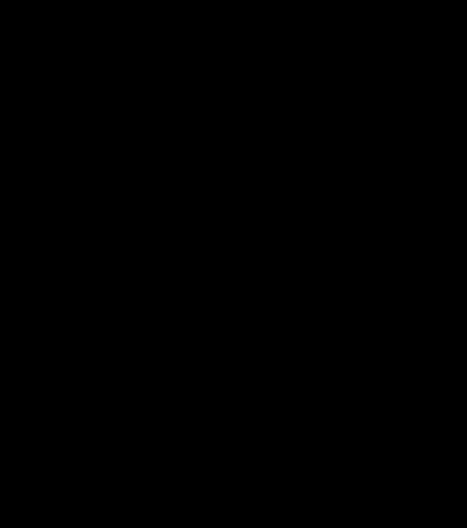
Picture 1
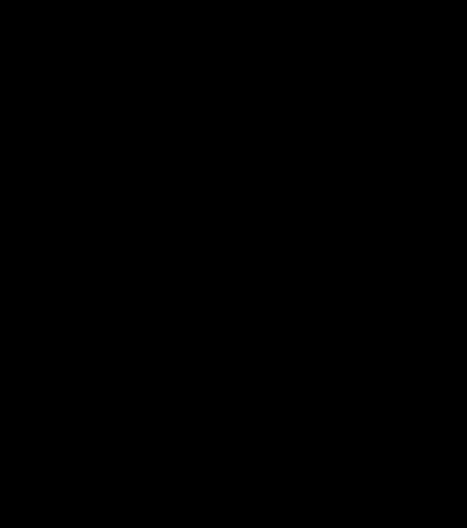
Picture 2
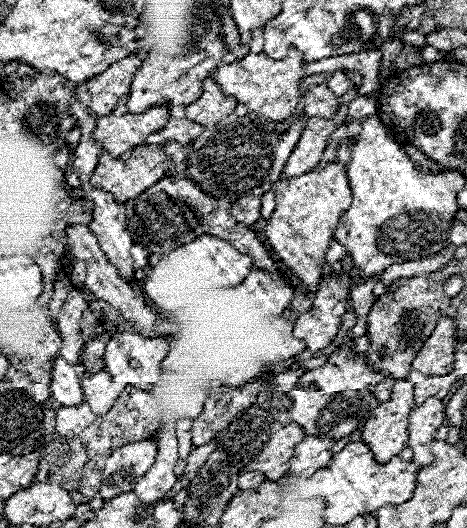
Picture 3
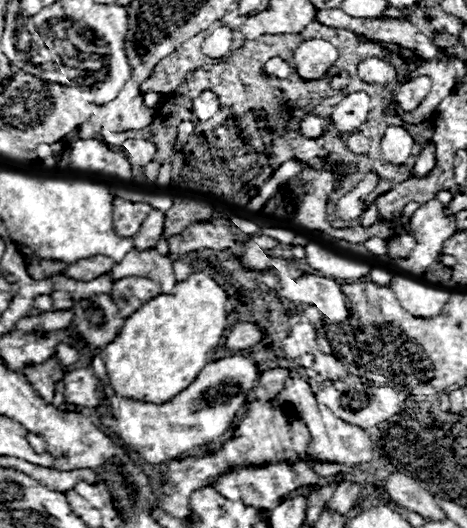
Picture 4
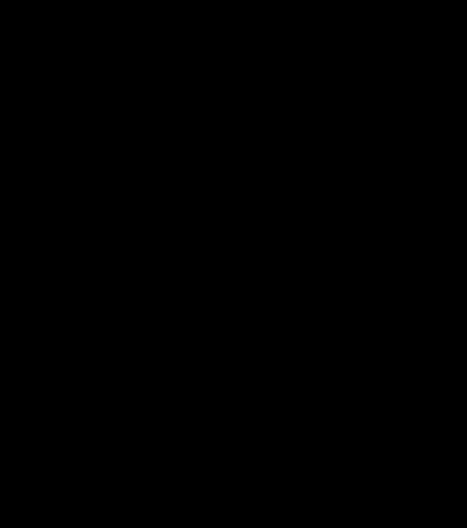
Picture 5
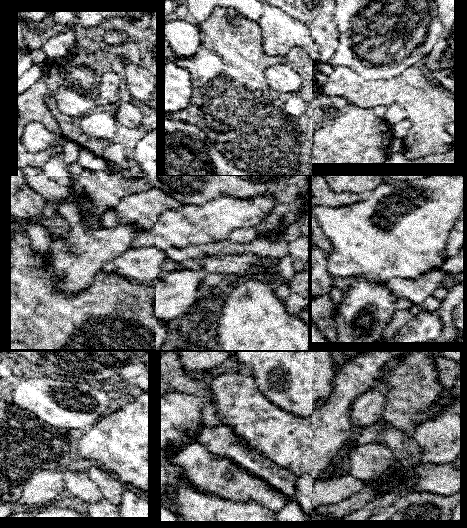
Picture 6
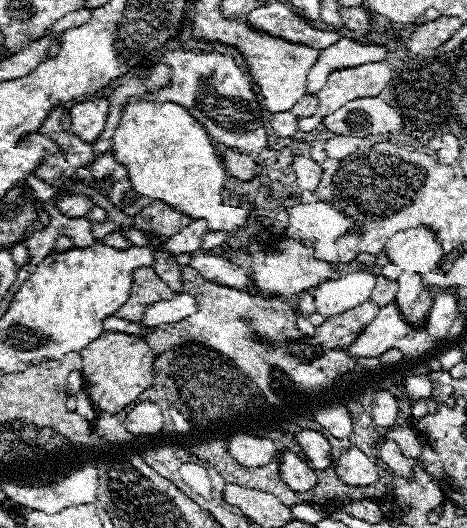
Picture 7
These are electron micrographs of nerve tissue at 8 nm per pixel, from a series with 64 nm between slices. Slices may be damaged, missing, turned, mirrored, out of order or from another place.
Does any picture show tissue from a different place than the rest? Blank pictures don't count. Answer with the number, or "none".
3

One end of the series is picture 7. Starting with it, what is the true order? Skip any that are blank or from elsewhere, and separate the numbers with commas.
7, 4, 6

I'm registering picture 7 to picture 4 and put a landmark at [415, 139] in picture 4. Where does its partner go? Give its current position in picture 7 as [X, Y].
[404, 416]

